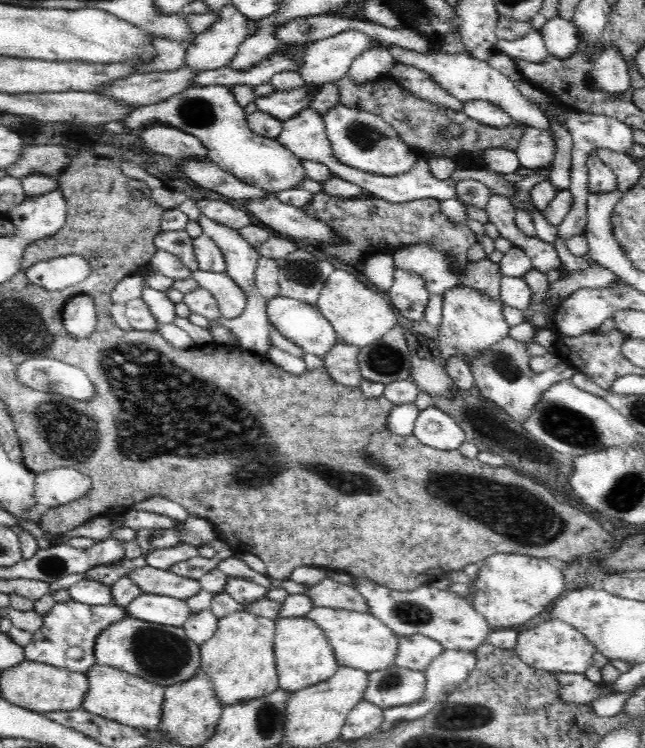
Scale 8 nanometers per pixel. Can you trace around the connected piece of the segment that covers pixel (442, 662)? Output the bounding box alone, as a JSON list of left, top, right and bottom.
[379,650,476,732]

